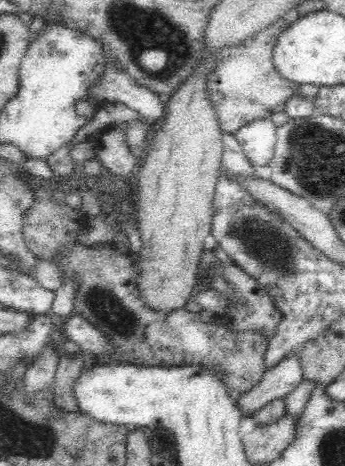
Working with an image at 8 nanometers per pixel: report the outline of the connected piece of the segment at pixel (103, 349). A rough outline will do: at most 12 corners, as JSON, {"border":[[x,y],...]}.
{"border":[[83,317],[61,327],[81,353],[110,357],[112,344]]}

